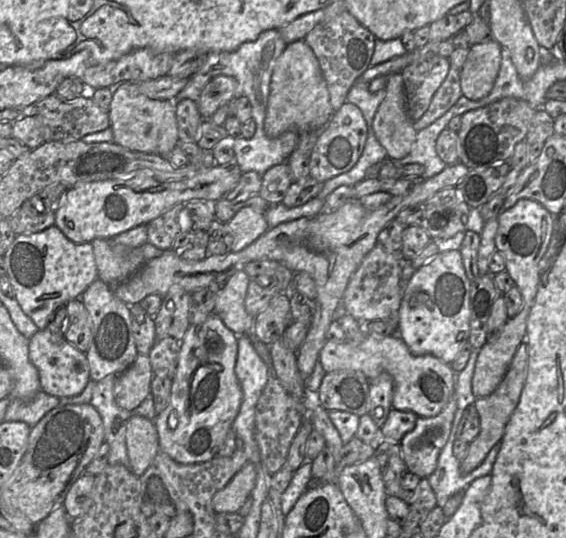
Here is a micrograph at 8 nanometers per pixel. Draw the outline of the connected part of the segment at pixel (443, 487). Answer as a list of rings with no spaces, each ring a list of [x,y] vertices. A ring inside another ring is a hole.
[[[454,417],[448,440],[440,452],[435,471],[427,478],[432,487],[438,504],[445,502],[458,492],[464,492],[470,483],[479,477],[491,474],[500,443],[492,447],[484,461],[471,472],[464,474],[461,471],[461,461],[453,453],[453,444],[462,417]]]

